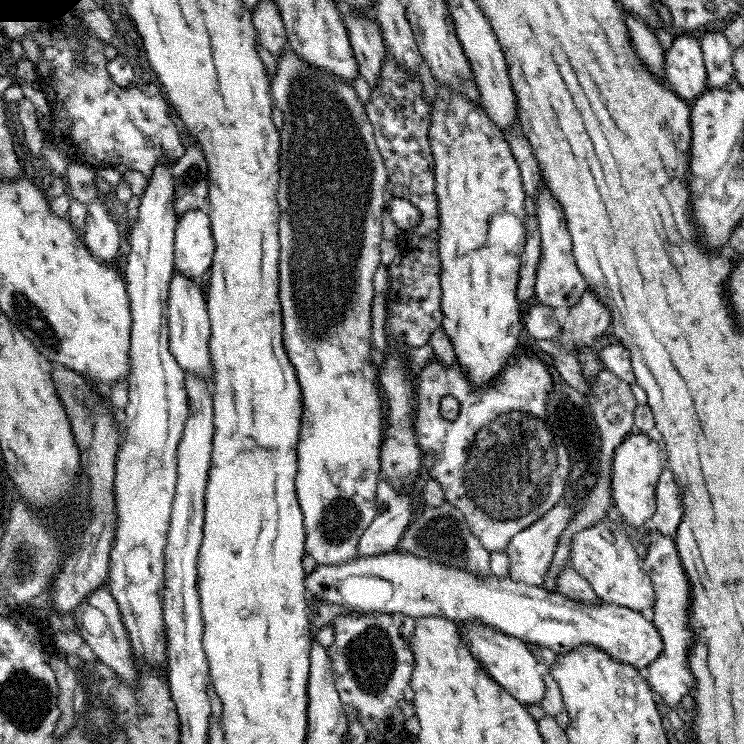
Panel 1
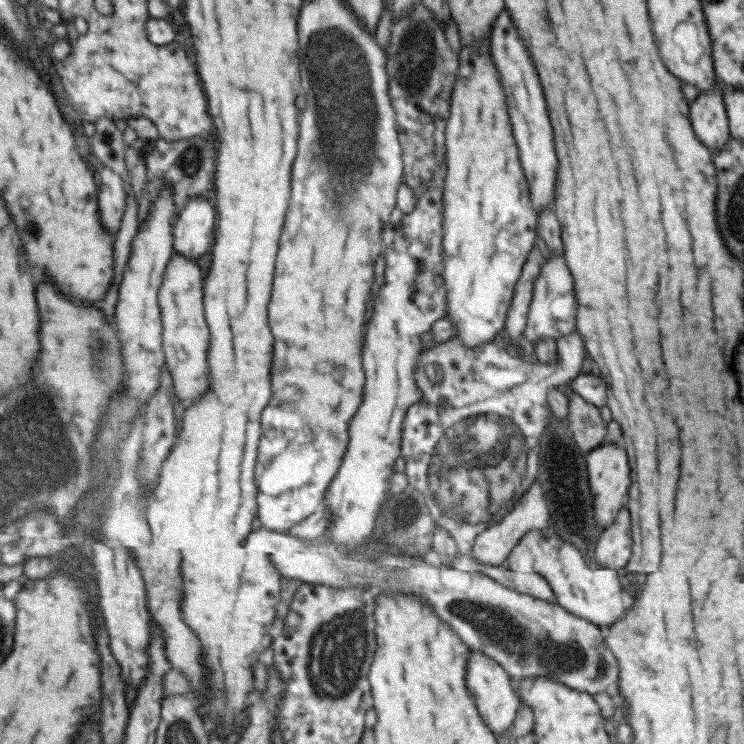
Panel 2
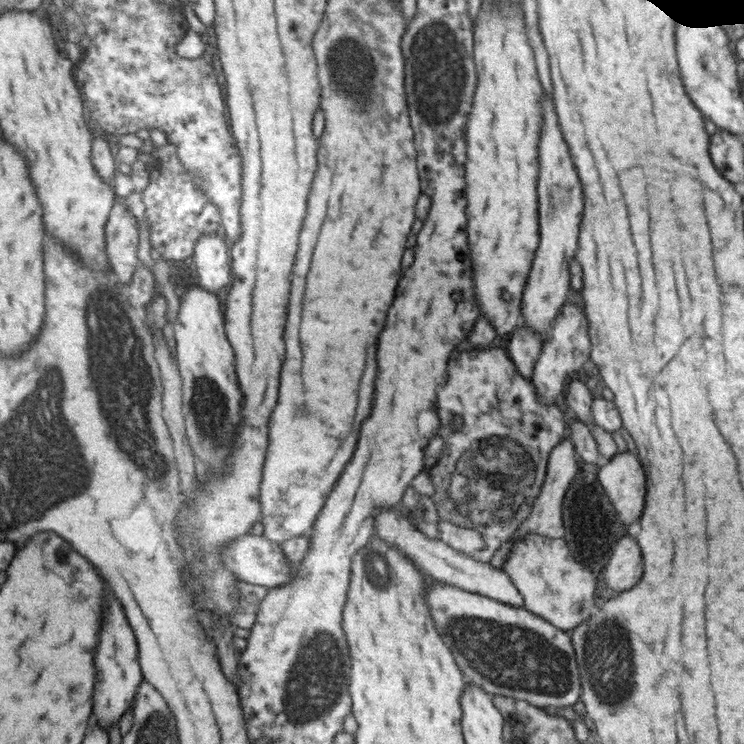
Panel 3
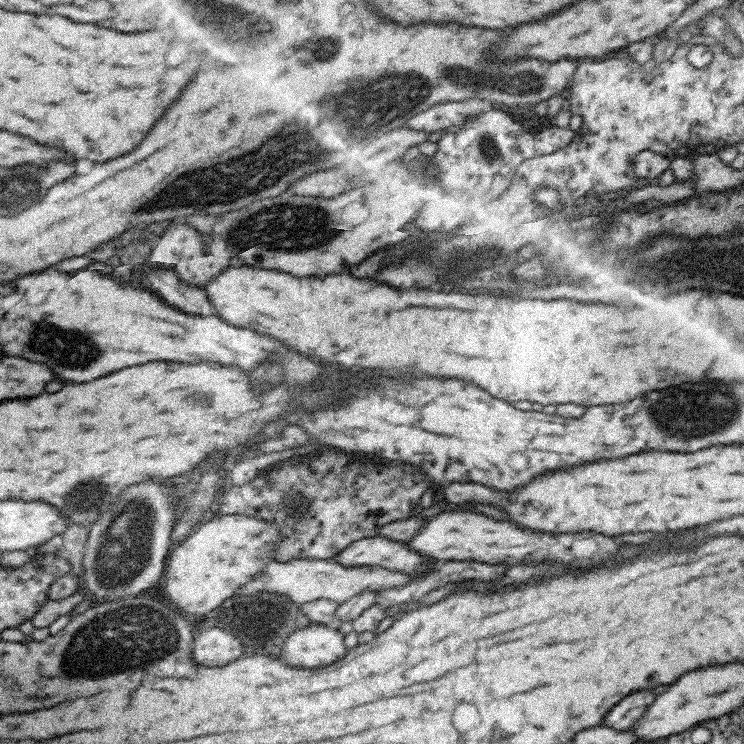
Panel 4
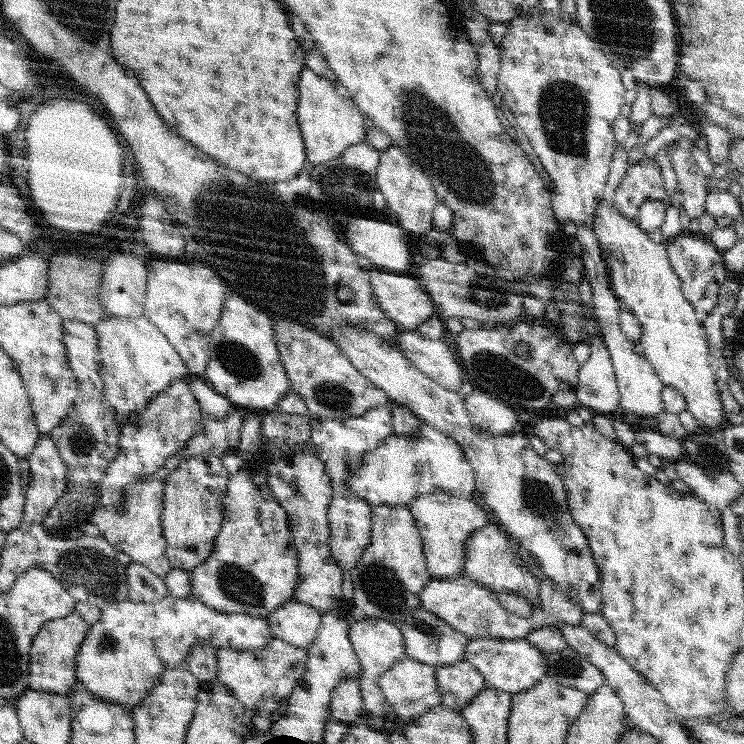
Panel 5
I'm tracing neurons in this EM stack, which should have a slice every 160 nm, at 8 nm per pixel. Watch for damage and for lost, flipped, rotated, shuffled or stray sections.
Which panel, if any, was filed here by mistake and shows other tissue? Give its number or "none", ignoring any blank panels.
5

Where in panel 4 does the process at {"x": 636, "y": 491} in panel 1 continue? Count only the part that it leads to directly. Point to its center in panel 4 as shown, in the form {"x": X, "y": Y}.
{"x": 313, "y": 645}

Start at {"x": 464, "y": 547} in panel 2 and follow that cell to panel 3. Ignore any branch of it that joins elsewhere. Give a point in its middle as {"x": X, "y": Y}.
{"x": 482, "y": 386}

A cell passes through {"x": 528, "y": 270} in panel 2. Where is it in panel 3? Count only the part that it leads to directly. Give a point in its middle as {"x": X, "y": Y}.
{"x": 524, "y": 344}

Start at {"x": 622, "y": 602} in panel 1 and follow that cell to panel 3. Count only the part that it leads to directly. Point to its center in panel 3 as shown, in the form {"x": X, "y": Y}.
{"x": 553, "y": 586}

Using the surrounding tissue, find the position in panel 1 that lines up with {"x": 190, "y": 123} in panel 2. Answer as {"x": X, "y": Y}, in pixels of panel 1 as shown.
{"x": 173, "y": 166}

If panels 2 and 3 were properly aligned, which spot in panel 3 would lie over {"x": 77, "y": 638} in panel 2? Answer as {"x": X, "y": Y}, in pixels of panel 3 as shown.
{"x": 58, "y": 643}

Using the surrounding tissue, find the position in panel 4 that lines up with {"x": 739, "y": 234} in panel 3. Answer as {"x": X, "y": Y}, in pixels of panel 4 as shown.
{"x": 563, "y": 731}

